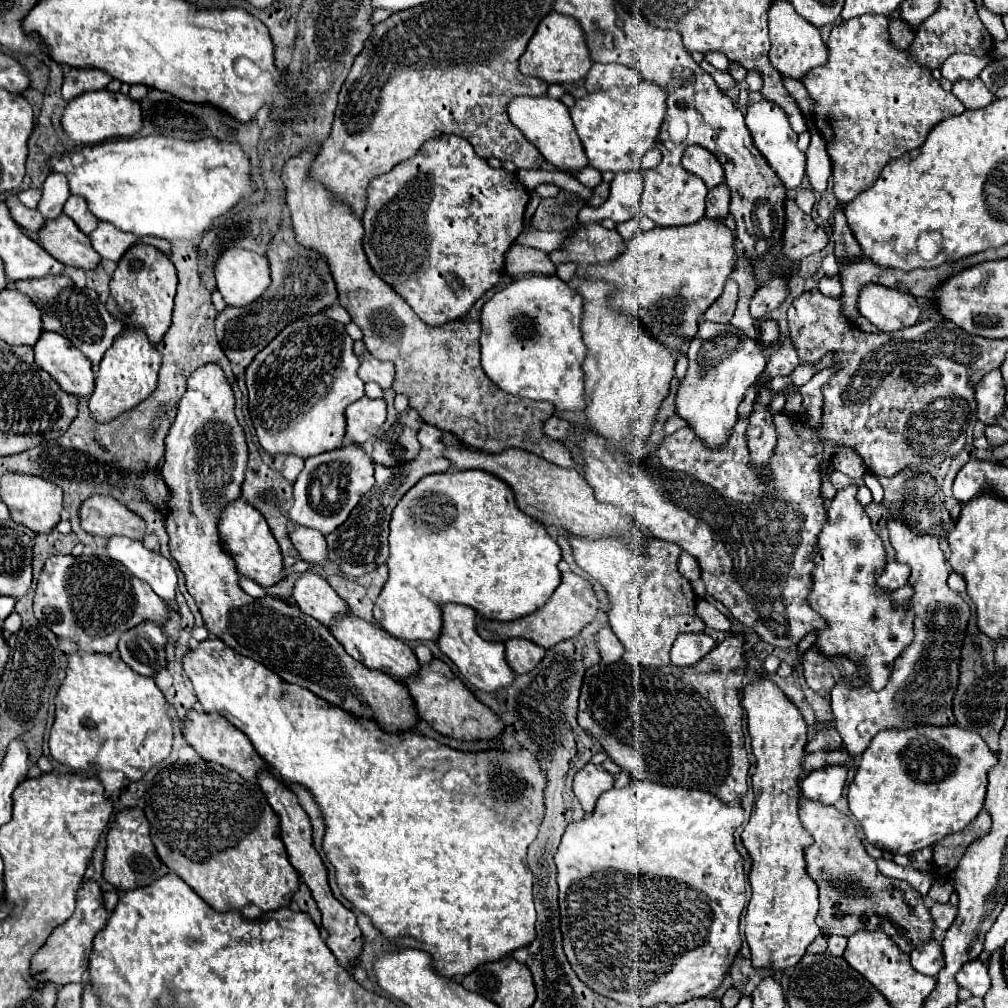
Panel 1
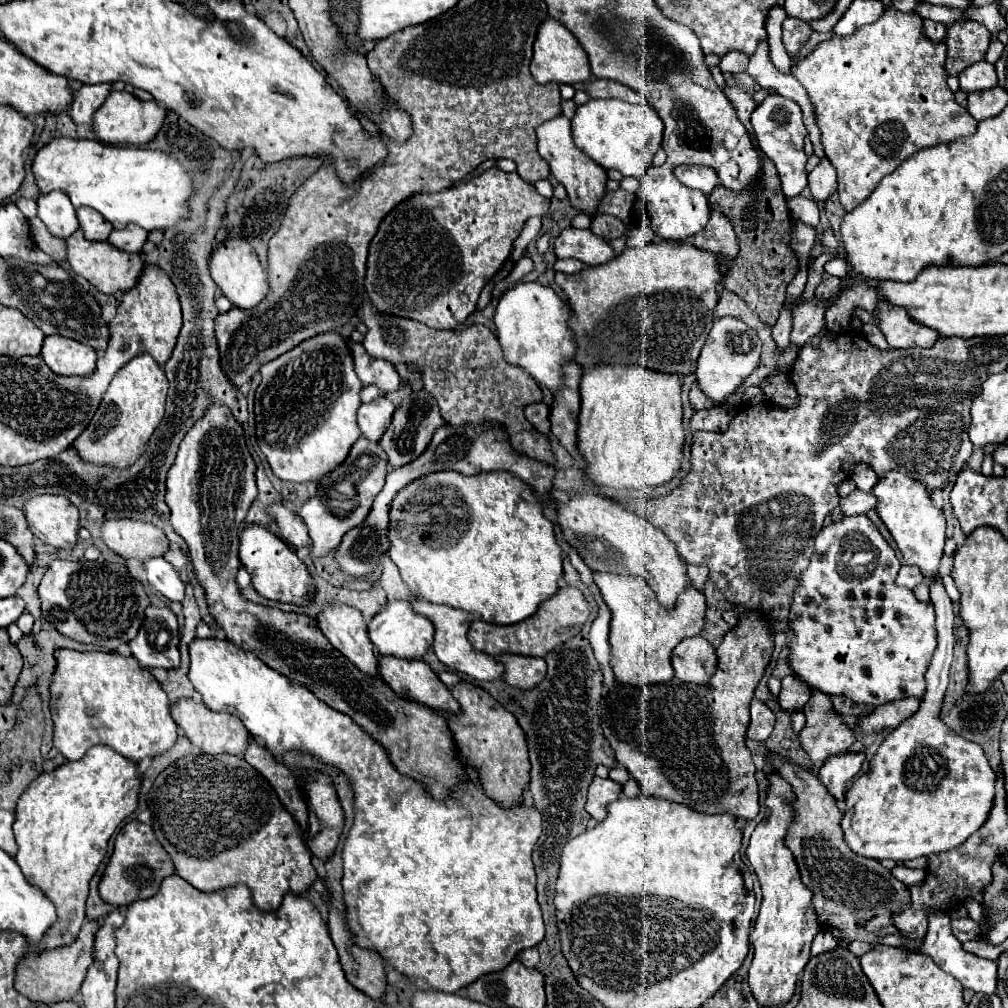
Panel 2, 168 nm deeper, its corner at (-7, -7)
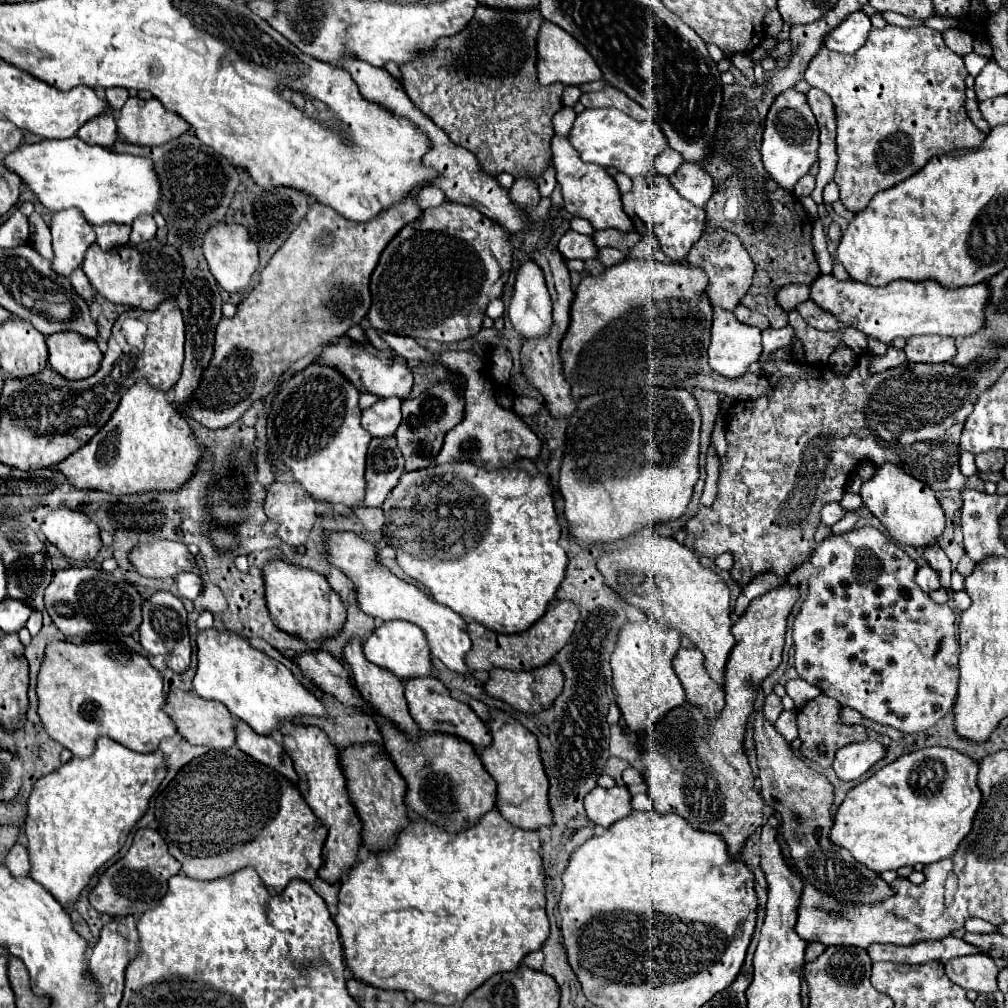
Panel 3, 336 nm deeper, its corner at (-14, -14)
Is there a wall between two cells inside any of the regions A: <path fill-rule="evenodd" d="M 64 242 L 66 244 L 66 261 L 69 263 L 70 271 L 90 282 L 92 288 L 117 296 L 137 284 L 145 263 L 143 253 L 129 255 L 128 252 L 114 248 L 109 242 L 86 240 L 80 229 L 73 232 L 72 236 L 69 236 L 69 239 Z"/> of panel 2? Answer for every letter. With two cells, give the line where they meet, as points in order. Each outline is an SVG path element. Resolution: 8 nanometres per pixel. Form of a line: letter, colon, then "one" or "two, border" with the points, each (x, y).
A: one

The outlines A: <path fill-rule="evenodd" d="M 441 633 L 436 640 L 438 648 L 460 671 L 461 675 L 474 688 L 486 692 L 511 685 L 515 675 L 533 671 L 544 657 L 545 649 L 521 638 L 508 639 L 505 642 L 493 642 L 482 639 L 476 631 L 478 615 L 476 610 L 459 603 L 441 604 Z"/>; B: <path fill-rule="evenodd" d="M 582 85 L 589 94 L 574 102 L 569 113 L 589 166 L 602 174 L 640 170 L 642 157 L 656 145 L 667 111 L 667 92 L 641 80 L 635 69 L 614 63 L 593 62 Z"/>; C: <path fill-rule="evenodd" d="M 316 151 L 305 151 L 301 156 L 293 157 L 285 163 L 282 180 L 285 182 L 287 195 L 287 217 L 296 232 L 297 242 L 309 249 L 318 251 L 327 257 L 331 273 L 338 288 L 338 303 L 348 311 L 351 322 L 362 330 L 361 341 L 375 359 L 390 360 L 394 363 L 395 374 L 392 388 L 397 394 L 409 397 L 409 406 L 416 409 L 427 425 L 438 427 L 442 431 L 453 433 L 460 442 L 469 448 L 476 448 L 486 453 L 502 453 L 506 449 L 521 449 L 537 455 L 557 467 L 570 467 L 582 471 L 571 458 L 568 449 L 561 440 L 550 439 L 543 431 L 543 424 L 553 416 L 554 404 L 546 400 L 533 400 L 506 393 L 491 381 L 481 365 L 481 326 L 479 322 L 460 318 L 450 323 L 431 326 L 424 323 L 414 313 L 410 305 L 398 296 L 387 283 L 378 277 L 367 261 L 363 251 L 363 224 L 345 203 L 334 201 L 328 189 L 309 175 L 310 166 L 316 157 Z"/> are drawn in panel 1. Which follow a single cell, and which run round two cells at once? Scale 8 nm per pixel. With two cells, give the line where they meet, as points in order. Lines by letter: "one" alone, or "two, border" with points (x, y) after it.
A: two, border (505, 642), (504, 658), (515, 674)
B: two, border (640, 79), (632, 86), (614, 85), (609, 88), (595, 90), (589, 94)
C: one

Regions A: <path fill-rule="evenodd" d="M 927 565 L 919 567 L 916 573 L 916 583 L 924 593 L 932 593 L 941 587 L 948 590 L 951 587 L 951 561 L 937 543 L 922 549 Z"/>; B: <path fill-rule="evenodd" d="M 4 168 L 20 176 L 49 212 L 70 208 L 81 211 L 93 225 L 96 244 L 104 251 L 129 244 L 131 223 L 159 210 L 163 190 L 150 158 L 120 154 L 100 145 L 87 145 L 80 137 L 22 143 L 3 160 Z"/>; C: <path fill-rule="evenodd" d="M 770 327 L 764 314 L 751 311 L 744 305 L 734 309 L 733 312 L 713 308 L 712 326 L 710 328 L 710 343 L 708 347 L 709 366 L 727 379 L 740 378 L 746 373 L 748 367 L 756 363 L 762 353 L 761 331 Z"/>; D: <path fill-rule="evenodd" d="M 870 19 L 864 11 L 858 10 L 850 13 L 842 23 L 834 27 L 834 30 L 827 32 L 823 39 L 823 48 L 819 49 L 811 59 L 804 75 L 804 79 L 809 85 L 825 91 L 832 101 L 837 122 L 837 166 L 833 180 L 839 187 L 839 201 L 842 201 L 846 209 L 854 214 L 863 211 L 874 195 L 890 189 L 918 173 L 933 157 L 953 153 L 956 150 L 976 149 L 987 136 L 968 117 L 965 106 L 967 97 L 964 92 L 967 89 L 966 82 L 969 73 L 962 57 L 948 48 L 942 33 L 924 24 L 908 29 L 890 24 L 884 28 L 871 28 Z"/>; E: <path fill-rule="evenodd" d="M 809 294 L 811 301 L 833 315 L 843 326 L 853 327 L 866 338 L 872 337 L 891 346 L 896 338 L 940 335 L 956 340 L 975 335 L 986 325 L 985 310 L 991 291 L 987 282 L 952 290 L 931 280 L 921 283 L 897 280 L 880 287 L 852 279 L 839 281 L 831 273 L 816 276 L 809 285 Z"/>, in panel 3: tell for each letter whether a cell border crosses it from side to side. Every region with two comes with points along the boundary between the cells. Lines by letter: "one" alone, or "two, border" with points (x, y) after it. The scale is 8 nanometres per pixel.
A: two, border (927, 565), (938, 573), (942, 586)
B: two, border (93, 226), (104, 222), (118, 222), (130, 226)
C: two, border (733, 312), (732, 314), (739, 322), (755, 326), (761, 330)
D: two, border (871, 28), (864, 42), (851, 53), (823, 48)
E: one

